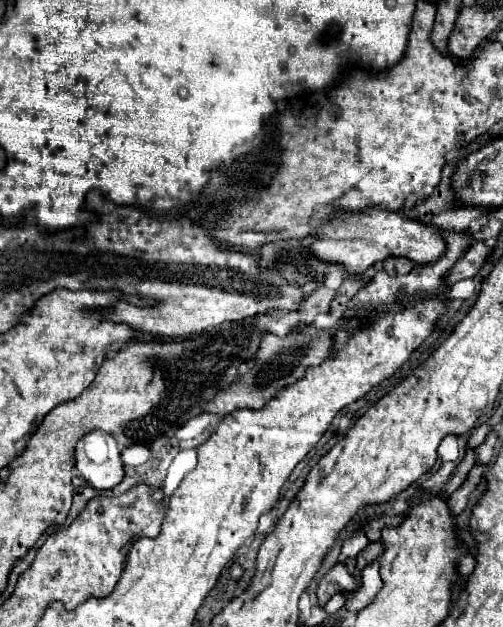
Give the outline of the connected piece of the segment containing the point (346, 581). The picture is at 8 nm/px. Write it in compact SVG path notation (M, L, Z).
M337 562L321 580L317 586L317 598L319 598L319 606L325 606L327 600L333 594L341 594L341 592L355 592L361 584L347 572L345 564Z

